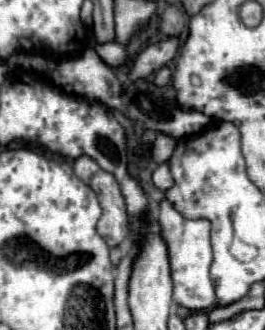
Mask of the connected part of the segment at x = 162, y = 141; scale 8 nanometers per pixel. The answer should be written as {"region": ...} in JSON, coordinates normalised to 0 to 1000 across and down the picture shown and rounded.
{"region":[[[600,406],[585,418],[585,430],[577,430],[577,448],[570,448],[570,485],[585,497],[630,491],[638,473],[645,473],[645,461],[653,461],[653,448],[660,448],[660,424],[638,418],[638,412],[623,412],[623,406]]]}

